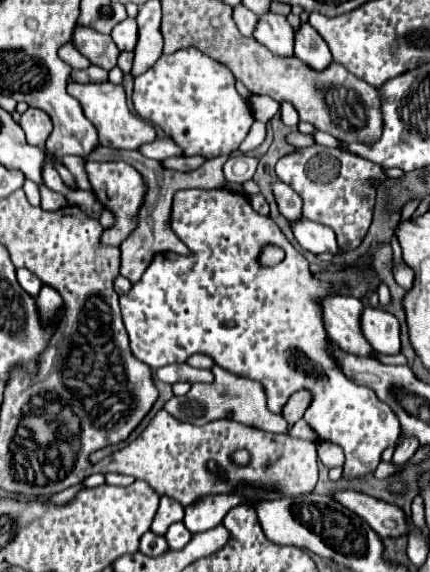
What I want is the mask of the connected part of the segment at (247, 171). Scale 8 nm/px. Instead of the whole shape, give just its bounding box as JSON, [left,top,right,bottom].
[223,155,257,183]

